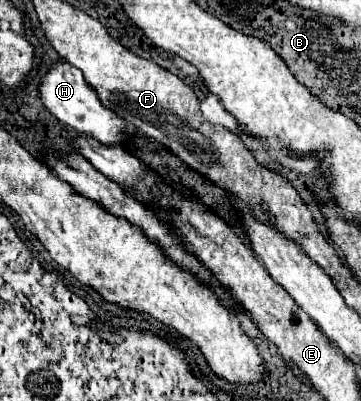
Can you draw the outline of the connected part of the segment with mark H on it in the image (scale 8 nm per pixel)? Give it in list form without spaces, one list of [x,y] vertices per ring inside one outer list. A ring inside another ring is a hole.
[[[58,61],[56,65],[52,65],[48,69],[48,73],[42,77],[42,81],[38,85],[38,97],[40,97],[42,105],[62,125],[68,125],[82,135],[90,135],[90,137],[98,139],[100,143],[124,143],[132,137],[132,131],[128,129],[126,121],[118,119],[118,115],[114,115],[110,109],[102,107],[102,103],[98,103],[98,95],[94,95],[94,91],[90,91],[90,87],[86,87],[82,71],[78,71],[76,67],[72,67],[66,61]]]

